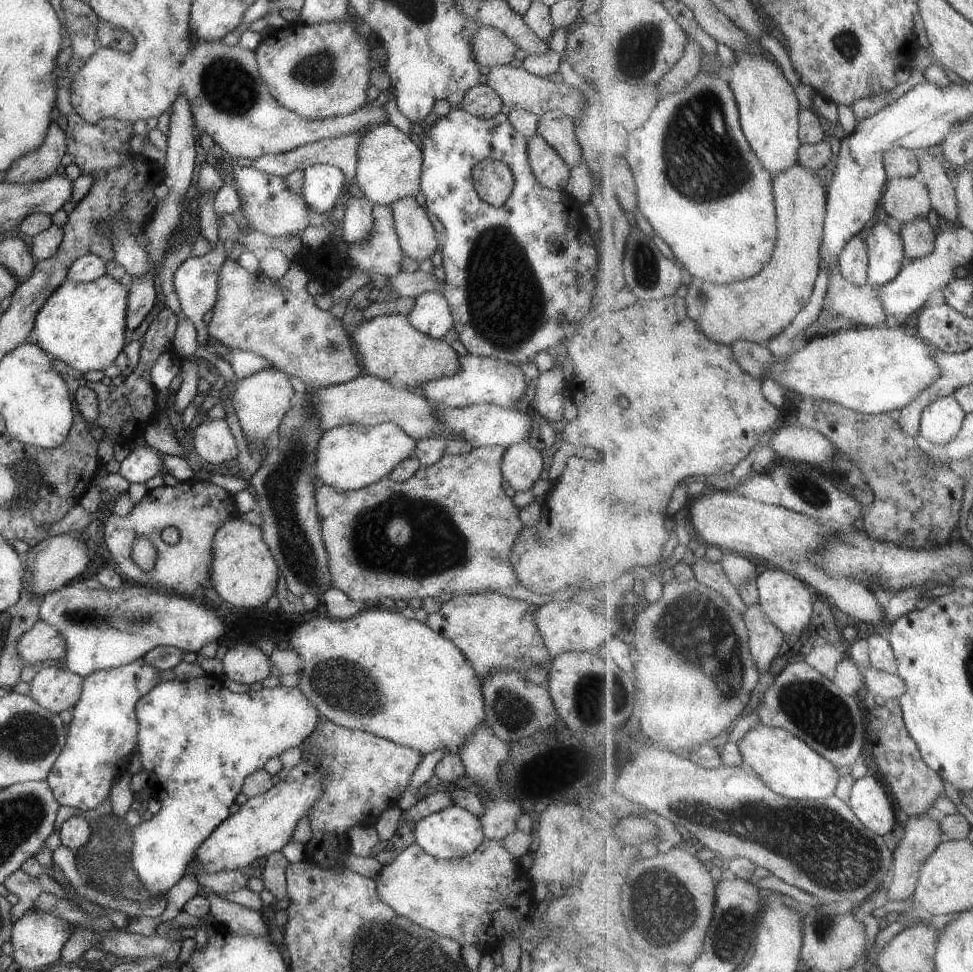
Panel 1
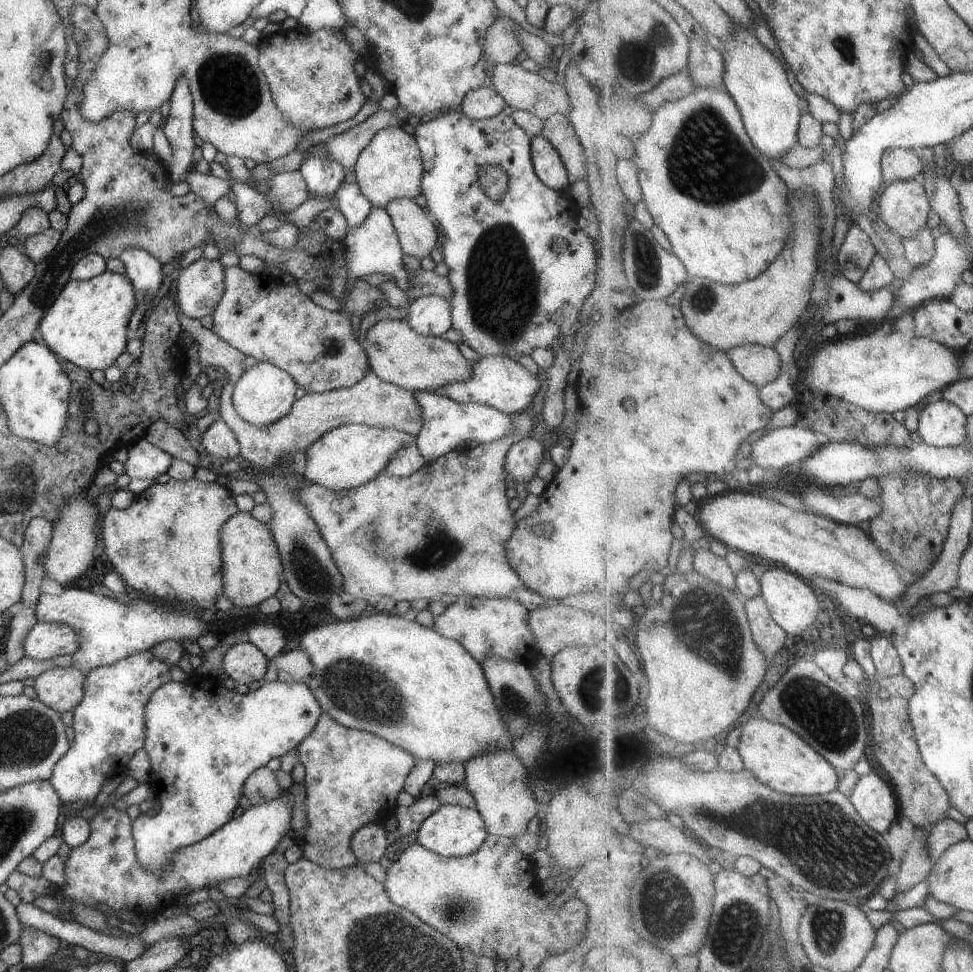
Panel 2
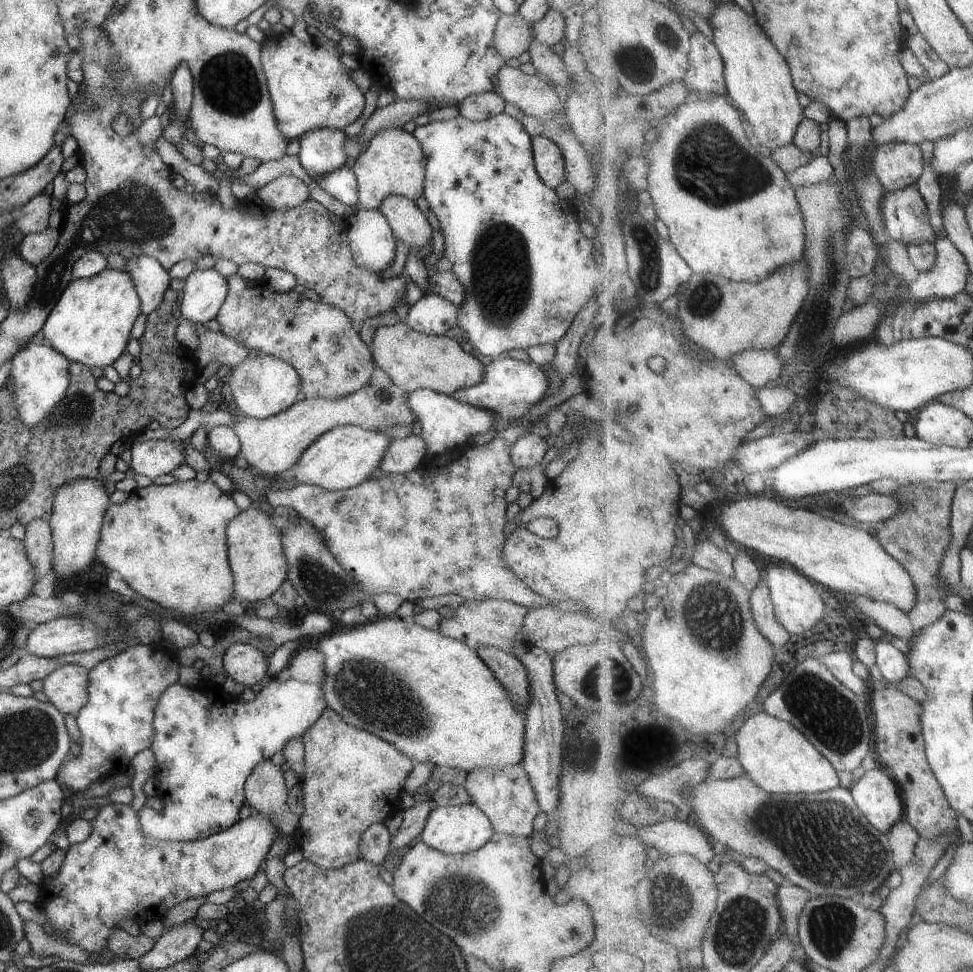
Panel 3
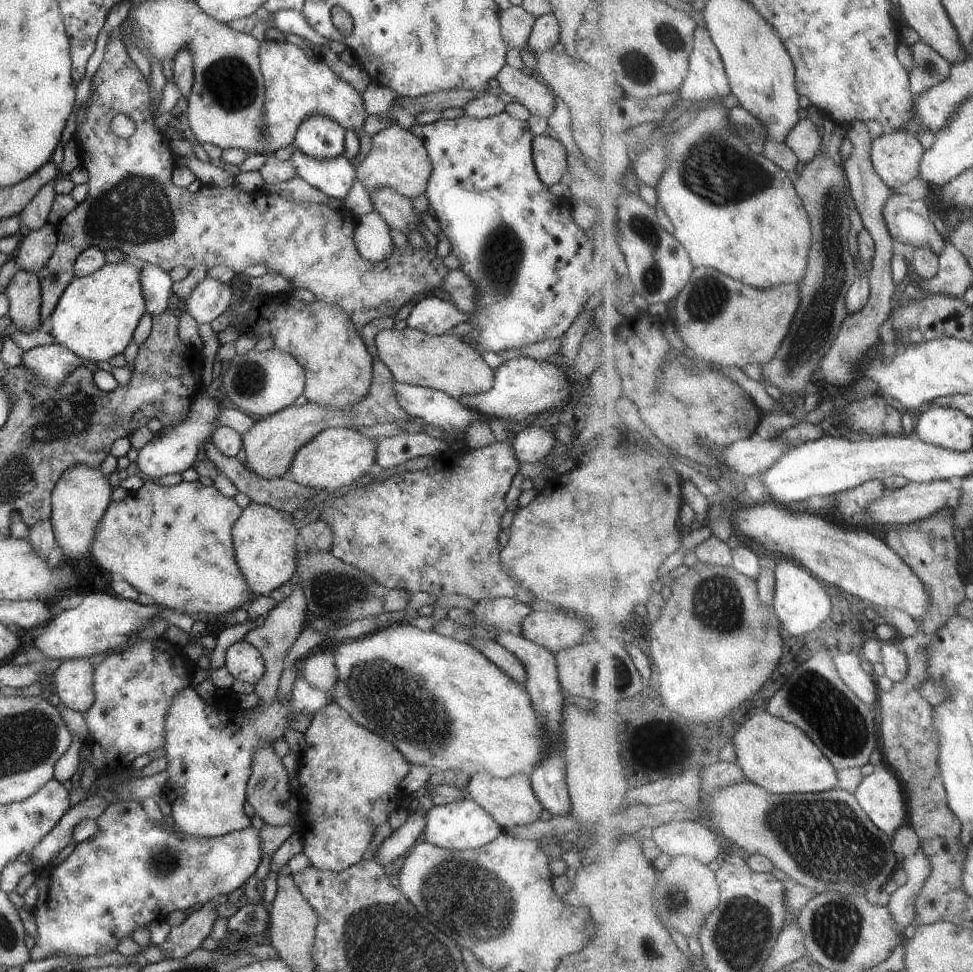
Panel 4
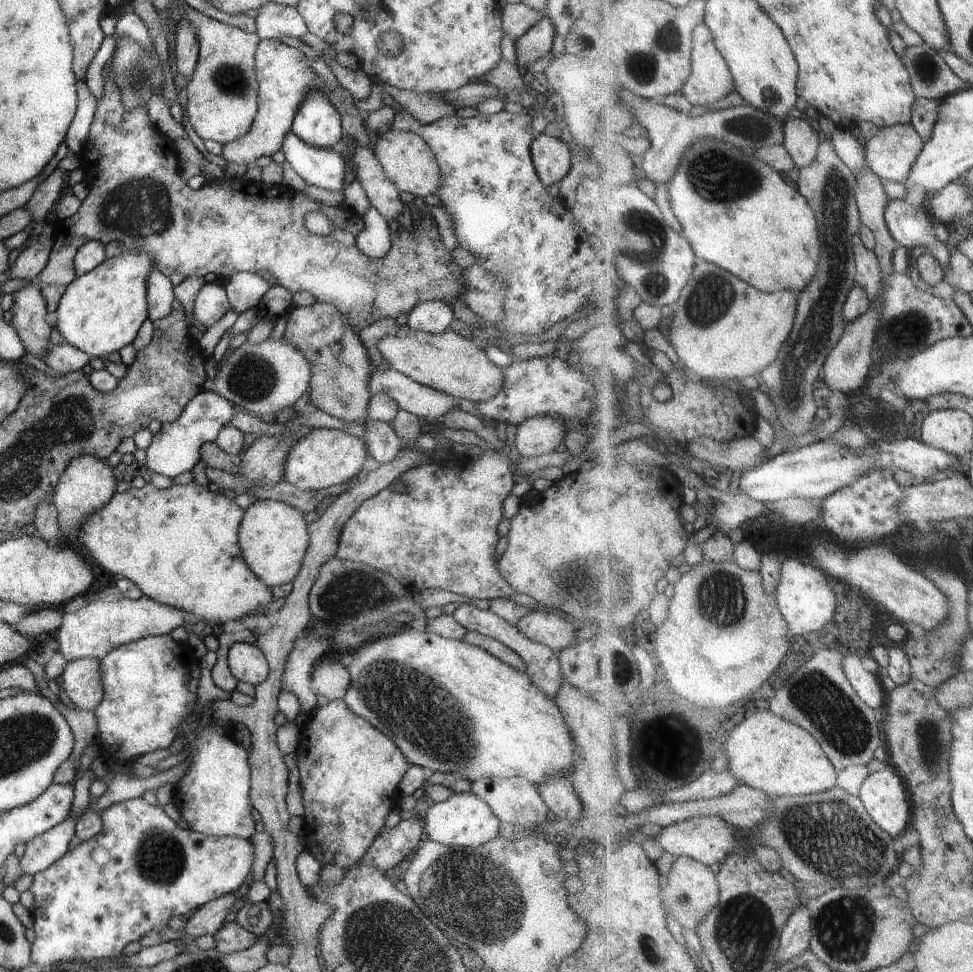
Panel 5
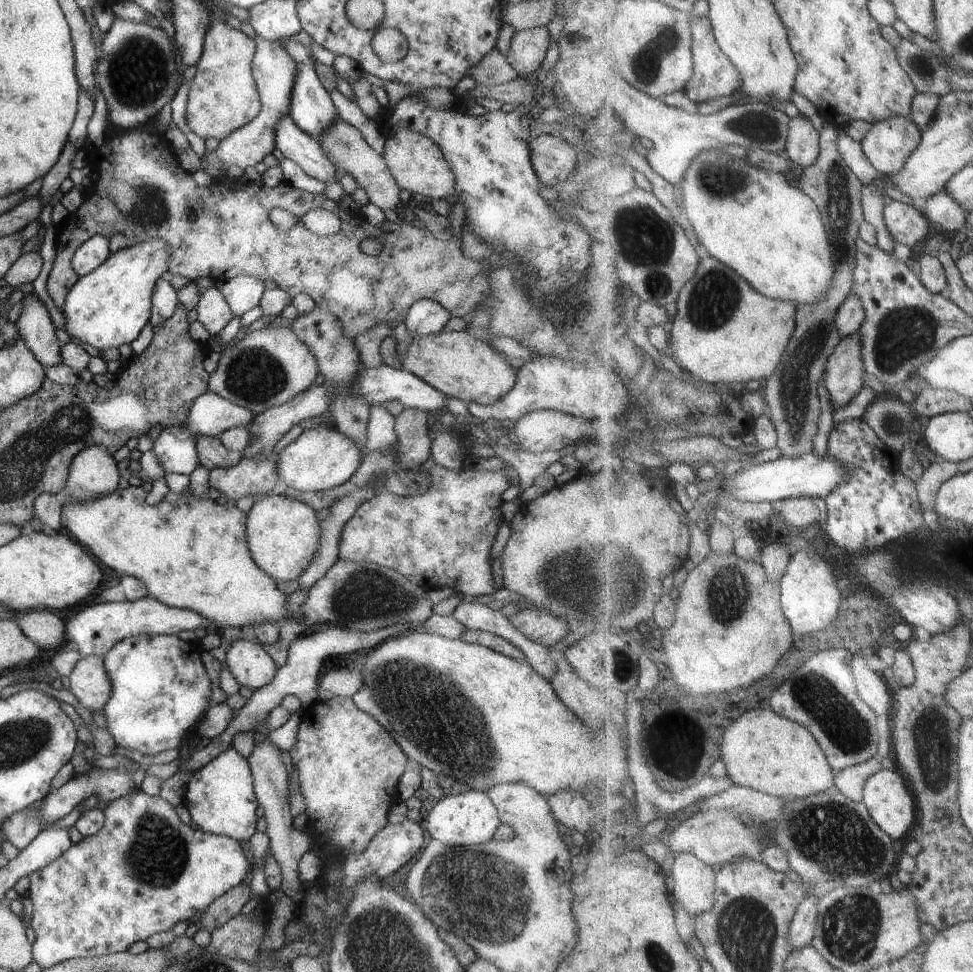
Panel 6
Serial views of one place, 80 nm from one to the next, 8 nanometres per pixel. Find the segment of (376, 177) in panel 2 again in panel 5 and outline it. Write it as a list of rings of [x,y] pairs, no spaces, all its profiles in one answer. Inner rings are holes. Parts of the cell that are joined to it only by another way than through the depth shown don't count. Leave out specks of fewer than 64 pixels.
[[[389,128],[380,134],[372,150],[383,169],[384,177],[389,179],[398,190],[409,192],[414,197],[424,197],[436,192],[442,174],[432,150],[418,134],[411,131],[393,131]]]

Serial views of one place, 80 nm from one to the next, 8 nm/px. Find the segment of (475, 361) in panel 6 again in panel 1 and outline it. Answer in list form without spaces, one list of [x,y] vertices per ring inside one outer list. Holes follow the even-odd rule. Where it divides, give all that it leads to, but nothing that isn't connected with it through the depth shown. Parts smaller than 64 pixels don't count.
[[[381,315],[363,321],[357,319],[355,326],[349,335],[356,359],[361,362],[362,374],[371,375],[376,379],[391,382],[392,384],[406,387],[410,390],[417,390],[424,382],[450,377],[460,370],[458,356],[444,339],[432,339],[415,330],[406,315]]]

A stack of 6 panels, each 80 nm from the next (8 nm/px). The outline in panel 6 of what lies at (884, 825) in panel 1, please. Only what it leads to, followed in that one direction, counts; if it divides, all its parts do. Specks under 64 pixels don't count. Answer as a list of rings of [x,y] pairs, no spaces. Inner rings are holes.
[[[881,769],[869,778],[864,788],[864,803],[873,820],[895,842],[911,831],[915,822],[915,802],[905,780],[895,769]]]

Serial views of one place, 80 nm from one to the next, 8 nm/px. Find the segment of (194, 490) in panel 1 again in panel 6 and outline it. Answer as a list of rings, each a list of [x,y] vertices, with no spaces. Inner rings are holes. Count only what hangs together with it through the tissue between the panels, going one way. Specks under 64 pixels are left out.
[[[128,485],[127,488],[115,488],[101,498],[89,499],[88,501],[82,501],[79,499],[69,499],[65,501],[62,506],[62,511],[60,515],[62,516],[61,521],[63,524],[62,529],[79,545],[84,546],[85,550],[89,550],[95,558],[97,558],[98,563],[101,566],[109,567],[116,575],[131,575],[136,579],[139,579],[144,587],[147,589],[149,596],[156,598],[159,602],[166,604],[170,607],[179,607],[182,609],[189,609],[207,620],[213,622],[214,624],[224,625],[228,624],[235,626],[237,628],[242,628],[244,626],[255,626],[257,624],[263,624],[266,622],[274,623],[276,625],[280,624],[283,618],[291,618],[295,622],[299,622],[305,626],[304,616],[299,618],[291,615],[291,612],[287,610],[286,602],[287,596],[284,592],[281,592],[277,587],[274,580],[266,575],[258,566],[252,561],[250,557],[250,552],[248,549],[248,544],[246,541],[245,534],[245,521],[246,514],[241,512],[236,506],[228,507],[225,502],[217,498],[216,496],[195,496],[188,489],[181,494],[177,494],[169,491],[165,498],[161,500],[158,504],[147,505],[145,503],[145,489],[142,487],[134,487]]]

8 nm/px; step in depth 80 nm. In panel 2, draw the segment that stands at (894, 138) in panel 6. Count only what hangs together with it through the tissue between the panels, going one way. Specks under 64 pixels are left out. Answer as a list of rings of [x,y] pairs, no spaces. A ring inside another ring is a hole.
[[[897,147],[883,153],[882,172],[884,188],[898,182],[911,182],[921,179],[924,163],[913,149]]]

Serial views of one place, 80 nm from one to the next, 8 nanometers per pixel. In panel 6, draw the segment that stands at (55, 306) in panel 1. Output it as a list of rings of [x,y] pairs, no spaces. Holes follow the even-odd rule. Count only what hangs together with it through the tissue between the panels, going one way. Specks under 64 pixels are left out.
[[[151,239],[116,250],[89,274],[78,277],[65,295],[64,303],[61,306],[65,328],[70,334],[69,338],[71,340],[76,338],[98,351],[106,348],[117,349],[121,344],[130,344],[132,340],[135,340],[141,327],[148,323],[153,287],[159,278],[166,277],[165,272],[168,269],[170,252],[165,241]]]

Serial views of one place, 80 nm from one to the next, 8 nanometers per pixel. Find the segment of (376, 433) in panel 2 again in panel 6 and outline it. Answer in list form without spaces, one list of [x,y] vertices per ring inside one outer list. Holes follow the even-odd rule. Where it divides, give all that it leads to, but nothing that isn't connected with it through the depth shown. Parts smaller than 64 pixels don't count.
[[[333,426],[305,429],[276,455],[278,478],[298,491],[324,491],[342,485],[354,473],[361,460],[356,444]]]

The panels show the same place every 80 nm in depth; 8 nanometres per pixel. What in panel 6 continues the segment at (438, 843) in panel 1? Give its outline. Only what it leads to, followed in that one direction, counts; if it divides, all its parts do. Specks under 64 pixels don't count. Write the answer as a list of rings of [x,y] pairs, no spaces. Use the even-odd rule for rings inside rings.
[[[475,789],[444,796],[429,810],[425,818],[427,834],[442,845],[454,847],[468,847],[487,842],[492,838],[499,823],[497,811],[489,797],[483,791]]]

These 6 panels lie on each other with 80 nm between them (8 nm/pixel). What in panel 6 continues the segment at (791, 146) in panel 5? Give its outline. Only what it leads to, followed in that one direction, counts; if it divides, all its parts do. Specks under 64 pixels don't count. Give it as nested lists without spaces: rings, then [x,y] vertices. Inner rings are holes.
[[[802,114],[789,121],[789,130],[785,150],[787,157],[799,168],[813,166],[820,157],[820,132]]]

